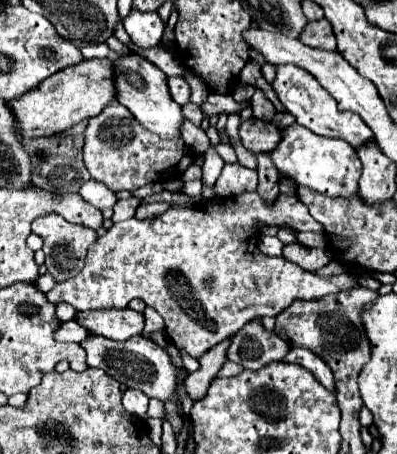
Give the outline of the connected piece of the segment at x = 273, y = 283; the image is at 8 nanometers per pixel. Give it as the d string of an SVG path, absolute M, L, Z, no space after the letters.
M247 191L227 199L201 201L199 207L203 209L171 207L161 217L155 217L155 219L133 217L133 219L115 223L103 237L97 237L97 241L89 247L85 267L81 269L81 273L69 281L57 283L47 293L47 301L53 305L69 303L77 311L85 311L85 309L123 309L131 299L141 299L145 301L147 307L153 307L163 317L167 339L179 351L185 351L193 359L199 359L205 351L209 351L217 343L235 335L235 331L239 331L243 323L255 317L277 317L295 299L313 301L313 299L321 299L323 295L335 295L339 291L347 291L359 285L357 279L349 273L319 277L317 273L299 269L297 265L289 263L283 257L267 257L261 251L257 251L259 223L268 227L283 226L295 231L315 231L315 233L323 231L323 227L319 227L319 223L311 219L307 207L299 203L295 195L279 193L279 197L271 203L271 209L255 191L251 193Z

